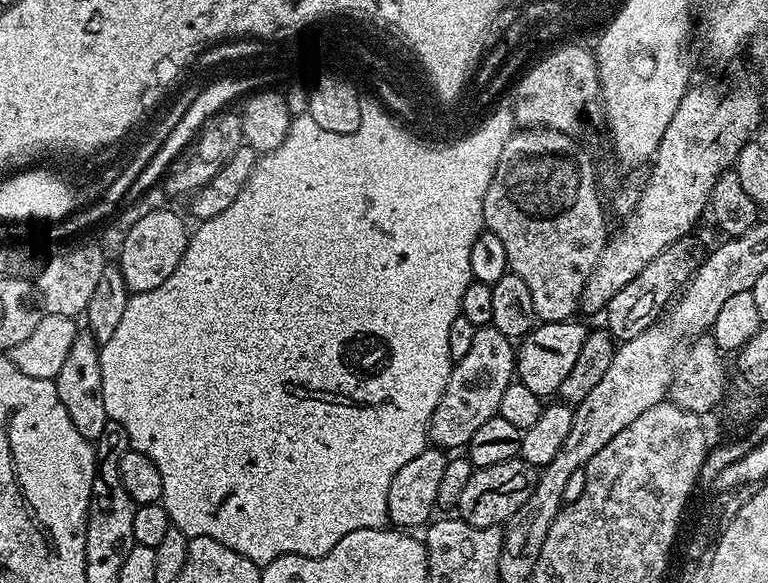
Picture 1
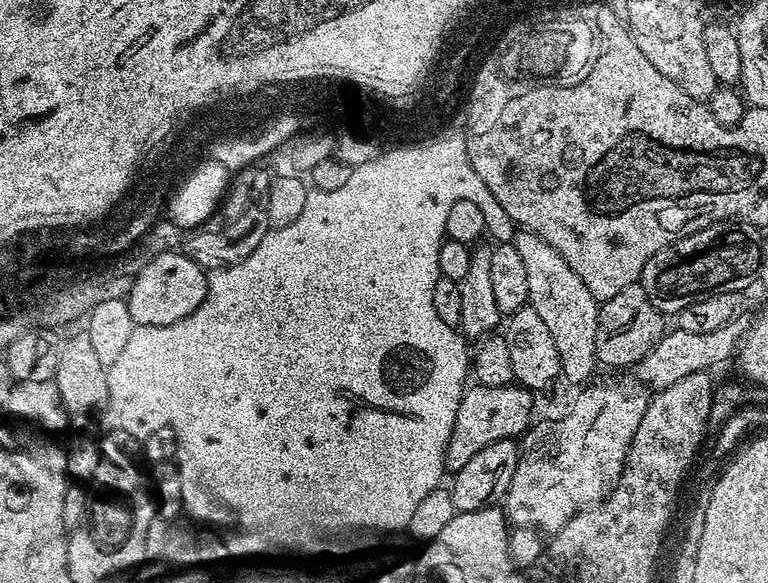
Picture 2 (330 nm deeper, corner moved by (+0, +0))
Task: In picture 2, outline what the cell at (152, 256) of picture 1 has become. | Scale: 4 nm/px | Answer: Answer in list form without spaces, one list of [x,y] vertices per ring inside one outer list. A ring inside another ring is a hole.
[[[169,250],[144,269],[135,292],[127,298],[133,325],[164,326],[189,316],[206,296],[208,277],[205,269],[195,264],[180,250]]]

